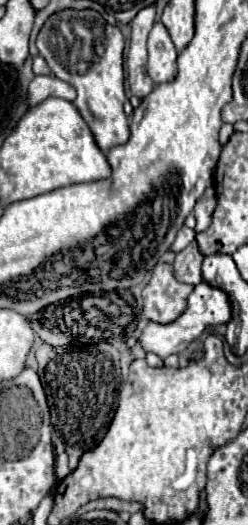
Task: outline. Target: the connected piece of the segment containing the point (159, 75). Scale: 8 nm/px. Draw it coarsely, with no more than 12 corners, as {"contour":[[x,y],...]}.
{"contour":[[157,22],[149,34],[147,72],[155,84],[173,80],[177,50]]}

